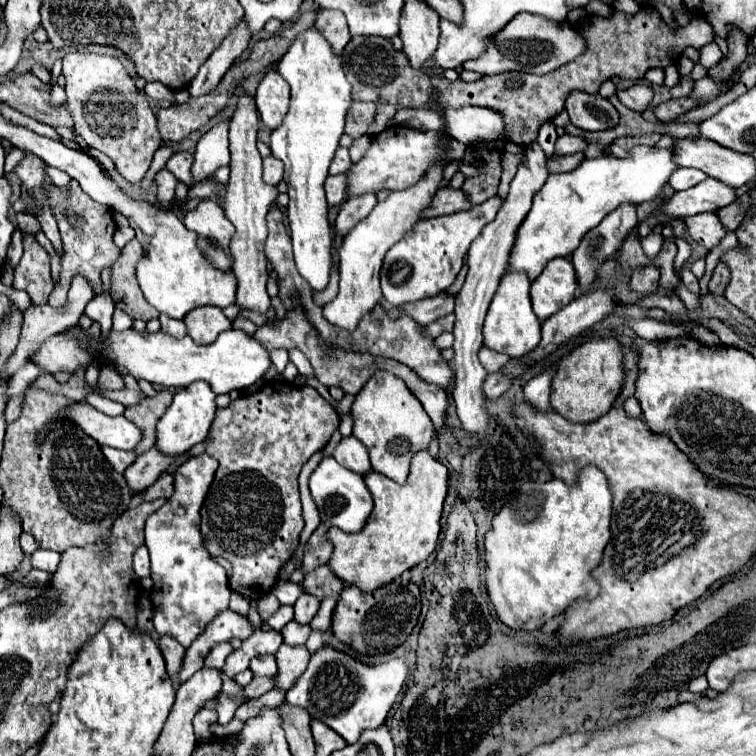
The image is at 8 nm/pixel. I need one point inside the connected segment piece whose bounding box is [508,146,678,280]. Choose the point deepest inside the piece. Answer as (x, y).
(568, 205)

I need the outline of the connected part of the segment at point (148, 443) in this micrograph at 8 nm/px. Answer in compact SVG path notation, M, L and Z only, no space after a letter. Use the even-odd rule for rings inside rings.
M162 390L154 398L146 398L136 406L125 409L125 417L135 423L142 431L143 436L134 449L137 455L148 451L155 442L156 422L166 412L166 408L172 402L172 392Z

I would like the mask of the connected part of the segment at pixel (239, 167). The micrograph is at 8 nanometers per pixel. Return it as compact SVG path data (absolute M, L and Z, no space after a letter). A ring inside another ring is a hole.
M240 96L238 108L230 120L230 180L226 186L226 192L222 196L222 210L224 216L234 224L236 232L230 240L230 254L234 258L232 272L238 278L238 290L236 290L236 304L242 310L252 310L266 314L270 310L270 296L266 292L266 278L268 278L268 262L264 254L264 242L266 242L266 214L270 206L278 198L278 188L264 182L262 156L257 148L258 112L254 98Z

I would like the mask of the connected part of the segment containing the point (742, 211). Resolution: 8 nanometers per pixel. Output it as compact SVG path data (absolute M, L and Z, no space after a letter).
M744 194L744 196L740 196L736 202L732 202L730 206L720 208L716 214L718 214L720 222L722 222L726 228L736 230L736 228L740 226L740 222L744 220L746 212L750 210L750 206L752 206L752 198L750 198L748 194Z

